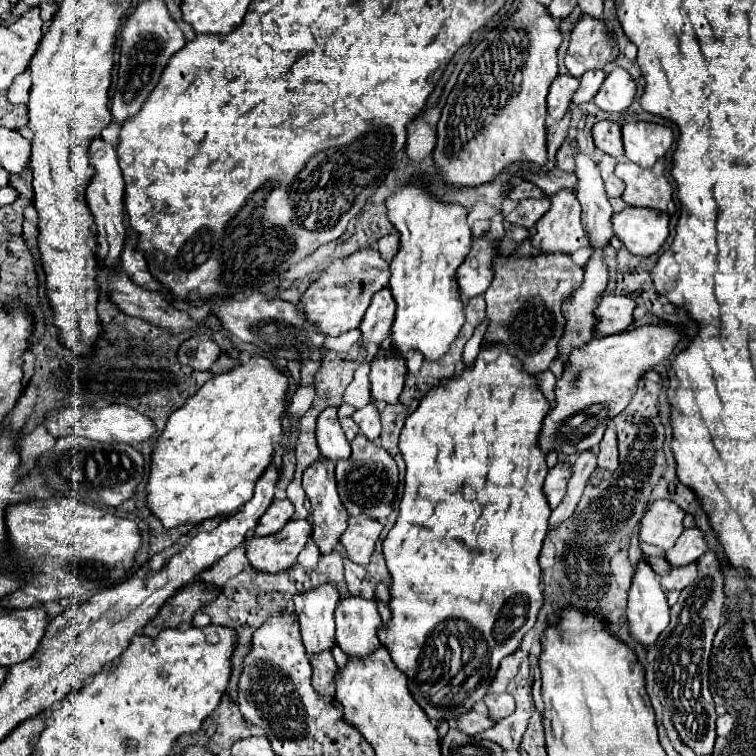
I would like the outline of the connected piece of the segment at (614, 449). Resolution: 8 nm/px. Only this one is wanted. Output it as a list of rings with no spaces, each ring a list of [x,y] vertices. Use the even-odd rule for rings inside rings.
[[[612,421],[608,423],[604,439],[600,441],[598,467],[608,469],[608,471],[616,471],[616,467],[618,467],[618,439],[616,439],[616,429],[614,429]]]

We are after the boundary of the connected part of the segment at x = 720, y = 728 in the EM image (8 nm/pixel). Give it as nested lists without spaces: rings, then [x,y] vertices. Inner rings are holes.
[[[730,715],[718,717],[718,721],[716,721],[716,733],[718,733],[720,737],[730,735],[730,731],[734,729],[734,723],[736,723],[736,719],[734,719],[734,717],[730,717]]]

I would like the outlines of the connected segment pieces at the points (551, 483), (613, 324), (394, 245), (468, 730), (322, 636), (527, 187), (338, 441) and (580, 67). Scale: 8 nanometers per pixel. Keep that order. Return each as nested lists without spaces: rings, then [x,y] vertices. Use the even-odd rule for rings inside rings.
[[[558,461],[548,471],[546,481],[544,481],[544,493],[550,503],[550,509],[556,509],[562,503],[562,499],[566,497],[566,485],[568,485],[570,473],[572,473],[572,465],[566,461]]]
[[[604,295],[598,309],[596,317],[600,319],[598,331],[602,335],[616,335],[634,325],[634,309],[636,301],[626,297],[626,295]]]
[[[390,233],[390,235],[386,235],[386,237],[382,237],[378,241],[378,251],[380,251],[382,259],[386,259],[388,263],[394,259],[394,255],[398,253],[398,249],[400,249],[400,237],[398,237],[398,233]]]
[[[472,709],[472,713],[466,713],[466,715],[458,717],[458,725],[456,725],[456,729],[472,737],[472,735],[482,733],[484,729],[488,729],[488,727],[492,727],[492,725],[494,725],[494,721],[492,721],[490,717],[480,715],[480,713],[476,713],[476,711]]]
[[[320,585],[294,597],[296,613],[300,619],[300,633],[308,659],[316,653],[332,651],[336,645],[334,609],[338,605],[338,589],[334,585]]]
[[[524,181],[524,183],[516,185],[516,187],[512,189],[512,193],[510,193],[510,199],[512,199],[512,201],[520,201],[520,199],[528,199],[528,197],[538,199],[538,197],[546,197],[546,193],[544,193],[538,185],[534,185],[534,183],[530,183],[530,181]]]
[[[326,409],[318,417],[318,429],[316,429],[316,439],[318,439],[318,449],[324,459],[330,461],[340,461],[350,457],[350,443],[346,435],[342,433],[342,427],[338,423],[338,409]]]
[[[580,15],[566,53],[566,67],[572,77],[580,79],[588,69],[600,69],[618,55],[616,41],[608,35],[606,25],[592,17]]]

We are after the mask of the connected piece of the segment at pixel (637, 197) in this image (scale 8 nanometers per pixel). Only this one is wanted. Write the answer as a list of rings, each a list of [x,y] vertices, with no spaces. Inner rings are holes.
[[[630,161],[616,165],[618,177],[626,183],[622,199],[632,207],[652,207],[666,213],[674,213],[676,205],[672,199],[672,181],[664,171],[642,169]]]

